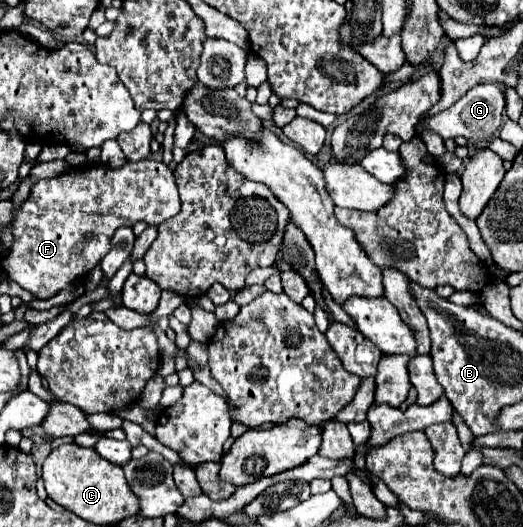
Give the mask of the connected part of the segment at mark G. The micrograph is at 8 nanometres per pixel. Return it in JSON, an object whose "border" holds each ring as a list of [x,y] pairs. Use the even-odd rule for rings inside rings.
{"border":[[[479,83],[473,89],[469,89],[455,105],[439,113],[437,117],[431,117],[425,121],[429,129],[439,133],[443,139],[453,137],[465,137],[471,141],[489,141],[501,127],[501,113],[505,107],[505,95],[497,83]]]}

